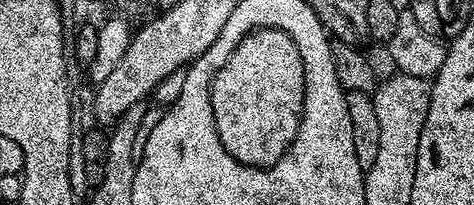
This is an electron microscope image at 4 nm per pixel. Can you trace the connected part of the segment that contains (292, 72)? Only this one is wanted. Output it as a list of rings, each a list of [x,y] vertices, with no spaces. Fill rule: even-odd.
[[[270,26],[244,35],[232,56],[228,56],[224,68],[216,72],[210,89],[212,116],[216,120],[216,132],[220,136],[222,147],[233,158],[249,166],[267,167],[276,164],[276,160],[280,160],[282,153],[290,147],[300,128],[305,87],[302,57],[292,36],[288,36],[283,30],[273,30]]]

